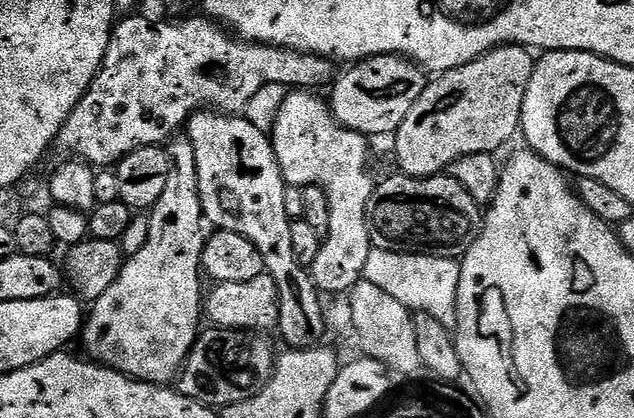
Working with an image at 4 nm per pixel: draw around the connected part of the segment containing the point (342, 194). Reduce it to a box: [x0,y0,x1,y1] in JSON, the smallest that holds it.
[270,88,374,295]

